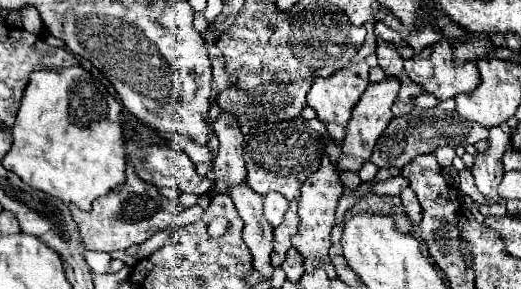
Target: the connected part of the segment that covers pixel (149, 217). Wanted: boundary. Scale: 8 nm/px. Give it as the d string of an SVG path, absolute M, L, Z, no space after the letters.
M127 167L125 185L93 201L91 213L81 211L79 207L69 207L69 209L73 219L77 221L83 247L89 251L119 251L119 249L129 249L131 245L141 245L157 231L163 231L173 223L173 201L165 199L157 187L141 183L133 167Z

